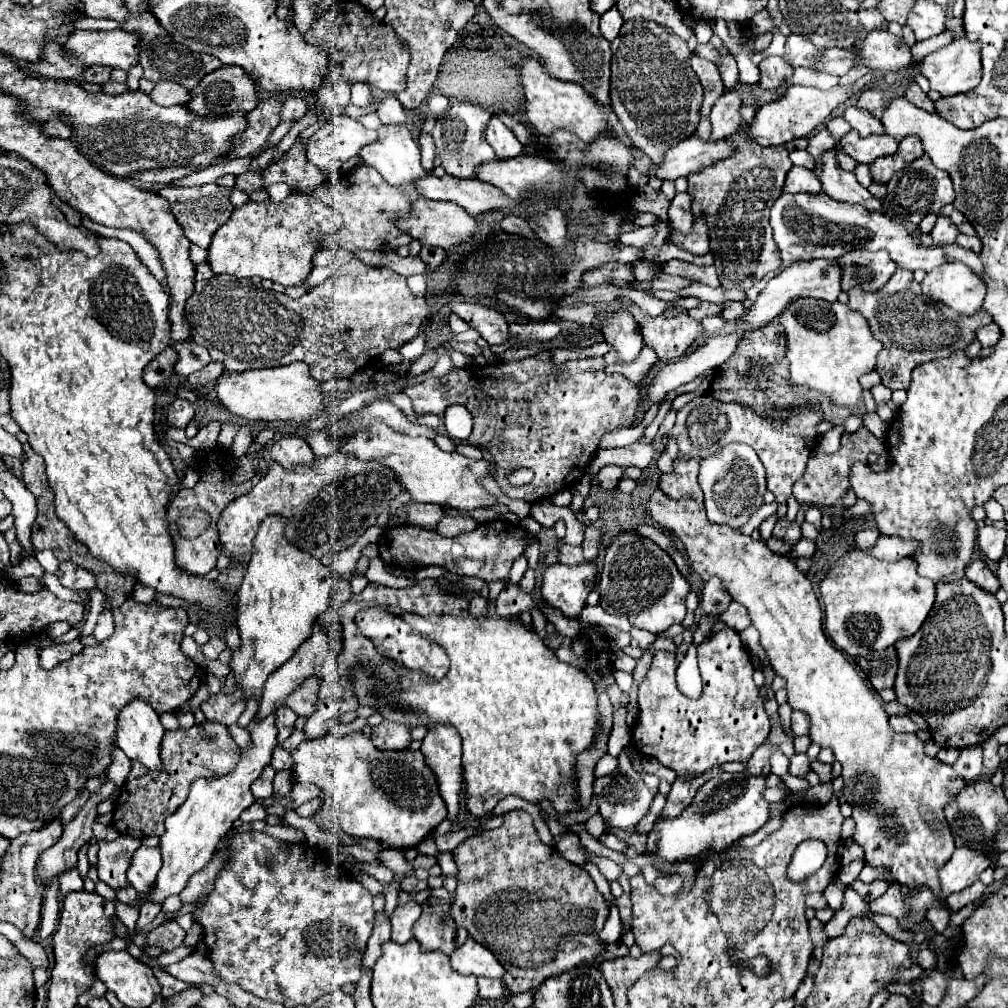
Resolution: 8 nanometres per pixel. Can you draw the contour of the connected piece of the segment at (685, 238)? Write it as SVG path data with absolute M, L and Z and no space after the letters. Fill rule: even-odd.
M704 216L694 218L694 224L692 224L692 232L690 234L676 232L670 226L670 222L668 222L668 242L672 242L680 250L686 250L686 252L690 252L694 256L708 254L710 252L710 246L708 246L708 226L706 226Z

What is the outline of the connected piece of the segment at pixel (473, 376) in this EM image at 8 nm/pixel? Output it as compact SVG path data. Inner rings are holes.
M552 350L538 352L522 360L496 360L484 366L470 364L464 368L452 368L442 378L404 386L402 392L412 398L416 414L436 414L440 418L440 428L444 428L444 410L452 404L462 404L474 418L474 430L468 438L468 444L478 446L480 434L480 446L492 454L494 476L500 484L500 490L508 498L526 500L528 504L552 498L552 494L572 488L592 462L600 438L614 428L632 426L640 402L638 386L622 374L606 374L602 358L570 360L562 366L556 366L552 362ZM516 468L530 468L534 472L534 480L522 488L510 486L506 476Z

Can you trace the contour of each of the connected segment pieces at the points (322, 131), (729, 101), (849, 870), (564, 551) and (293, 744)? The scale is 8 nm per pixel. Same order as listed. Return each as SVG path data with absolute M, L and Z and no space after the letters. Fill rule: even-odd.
M348 116L330 118L308 140L306 160L322 172L336 172L344 162L358 156L360 148L374 142L376 132Z
M726 92L712 106L712 112L710 112L712 134L710 136L724 138L724 136L730 136L732 132L736 132L736 128L740 124L740 106L742 106L742 98L736 92Z
M856 860L856 862L848 864L848 866L842 866L838 878L842 880L844 886L850 886L854 880L858 880L858 874L860 874L862 868L864 868L864 862L862 862L862 860Z
M558 542L558 548L560 548L560 564L576 566L576 564L584 562L580 546L570 546L570 544L564 544L564 542Z
M294 729L291 736L284 741L281 746L288 752L294 750L302 741L305 740L305 735L303 730Z

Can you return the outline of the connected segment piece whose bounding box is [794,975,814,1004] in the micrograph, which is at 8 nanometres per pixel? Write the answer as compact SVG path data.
M806 976L799 986L797 993L794 996L795 1002L800 1004L806 1000L808 995L811 993L813 988L814 978L811 976Z

